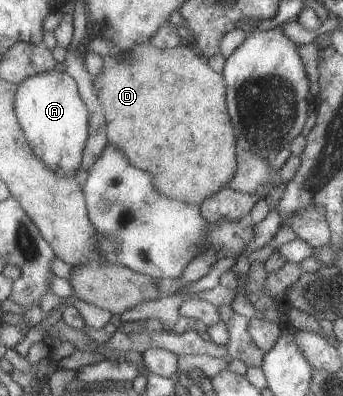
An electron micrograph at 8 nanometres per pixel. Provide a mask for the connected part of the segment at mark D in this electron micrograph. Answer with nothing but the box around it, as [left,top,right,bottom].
[93,42,237,205]

